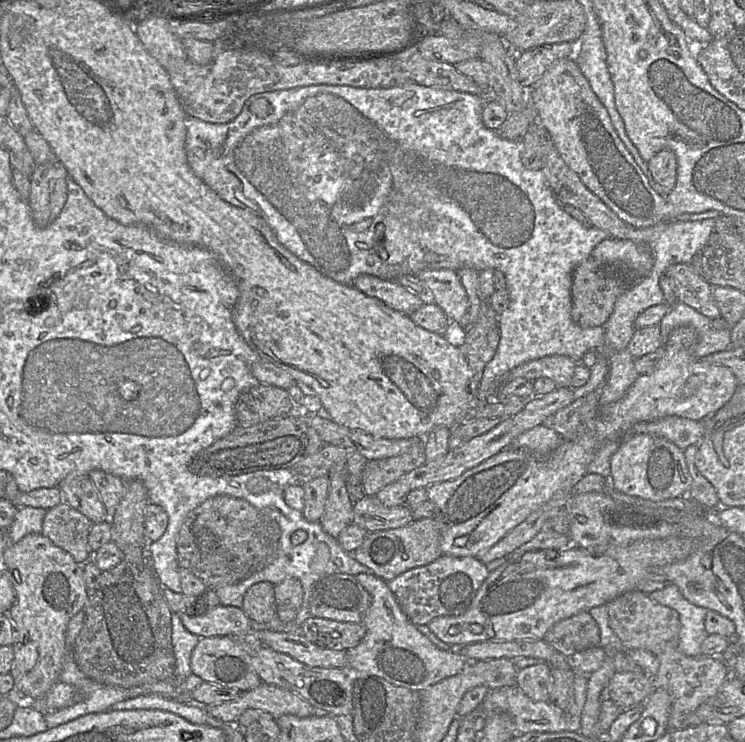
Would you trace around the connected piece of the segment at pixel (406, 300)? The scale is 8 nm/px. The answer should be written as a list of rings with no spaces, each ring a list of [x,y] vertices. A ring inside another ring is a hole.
[[[369,274],[359,275],[353,286],[367,296],[377,298],[389,308],[411,315],[424,302],[396,280],[385,280]]]

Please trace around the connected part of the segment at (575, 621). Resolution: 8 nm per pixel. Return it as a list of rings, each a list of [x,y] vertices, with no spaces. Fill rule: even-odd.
[[[582,611],[554,624],[543,640],[566,657],[599,646],[600,631],[588,611]]]

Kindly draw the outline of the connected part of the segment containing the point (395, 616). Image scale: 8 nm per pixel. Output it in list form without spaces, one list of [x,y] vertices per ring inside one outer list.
[[[360,573],[355,578],[370,594],[371,603],[362,622],[366,631],[364,638],[357,646],[346,651],[346,669],[352,673],[353,677],[377,676],[395,686],[422,692],[447,677],[459,674],[468,664],[469,661],[460,653],[441,650],[416,628],[416,625],[402,611],[385,580],[375,576],[373,573]]]

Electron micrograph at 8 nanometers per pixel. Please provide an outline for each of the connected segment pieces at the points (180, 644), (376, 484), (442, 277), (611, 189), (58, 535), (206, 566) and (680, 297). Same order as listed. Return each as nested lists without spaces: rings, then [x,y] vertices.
[[[172,612],[172,646],[176,659],[173,683],[178,687],[192,673],[191,656],[200,637],[190,633],[183,625],[179,614]]]
[[[413,437],[408,451],[389,458],[368,460],[362,474],[362,494],[375,496],[383,487],[423,465],[425,437]]]
[[[450,269],[425,270],[418,275],[418,278],[430,289],[434,303],[444,311],[449,320],[460,323],[468,310],[468,295],[459,273]]]
[[[563,58],[554,62],[529,89],[539,122],[550,134],[564,162],[623,222],[643,229],[676,218],[666,198],[650,186],[619,138],[606,108],[575,61]]]
[[[62,502],[46,511],[41,534],[81,564],[91,557],[88,536],[92,525],[85,515]]]
[[[229,495],[208,498],[185,518],[177,537],[178,569],[185,568],[207,588],[235,584],[255,571],[255,566],[275,553],[281,537],[271,512],[256,508],[244,499]]]
[[[677,263],[665,272],[674,284],[677,300],[693,308],[710,320],[721,317],[712,296],[712,287],[691,266]]]

